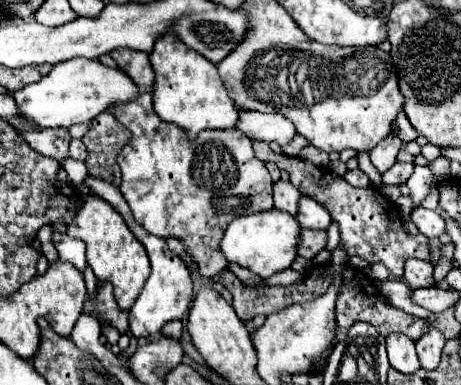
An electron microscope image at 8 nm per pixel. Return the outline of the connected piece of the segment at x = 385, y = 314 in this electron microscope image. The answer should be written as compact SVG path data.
M346 263L344 269L342 269L340 295L336 299L336 325L338 325L338 329L336 329L336 339L332 341L332 347L344 339L344 335L348 333L348 327L354 321L368 321L368 323L372 323L378 329L378 333L384 335L384 337L388 337L390 333L398 331L398 333L408 335L412 341L420 339L420 335L428 333L428 329L432 327L426 319L418 319L418 317L408 315L402 309L396 309L394 305L390 305L390 301L380 293L378 285L370 277L366 277L366 273L362 269L352 267L350 263Z

